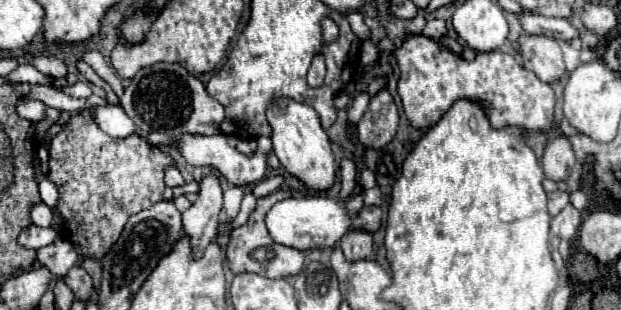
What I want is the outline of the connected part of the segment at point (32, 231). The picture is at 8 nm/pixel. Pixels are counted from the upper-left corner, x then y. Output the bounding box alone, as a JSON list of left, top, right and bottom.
[18,226,56,248]

